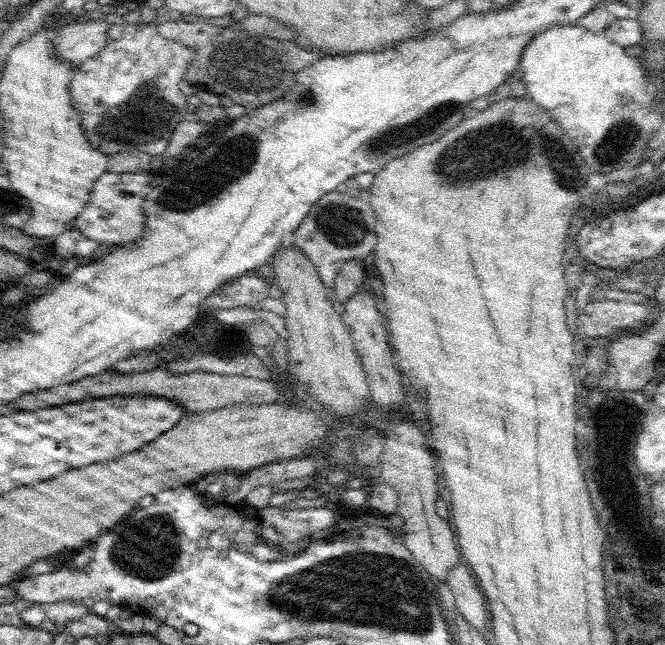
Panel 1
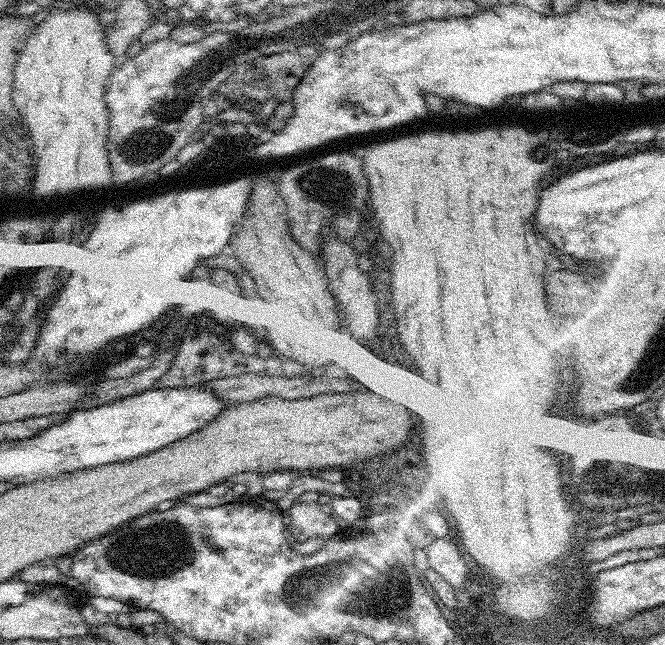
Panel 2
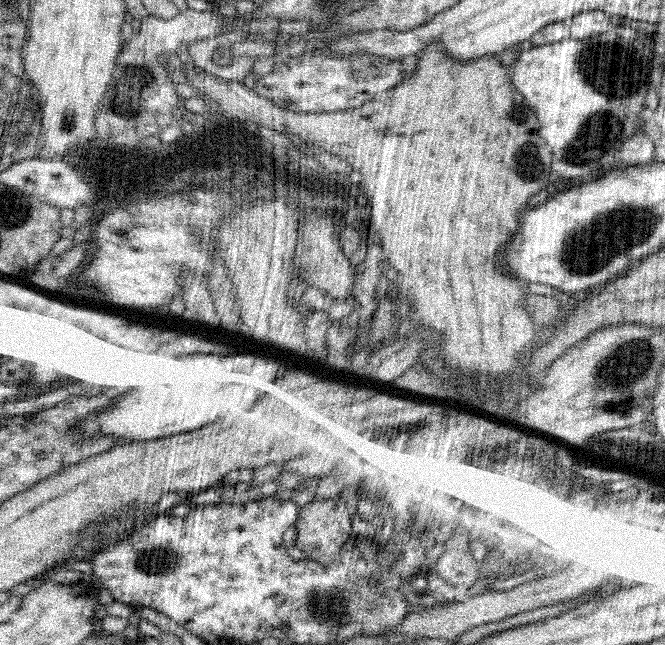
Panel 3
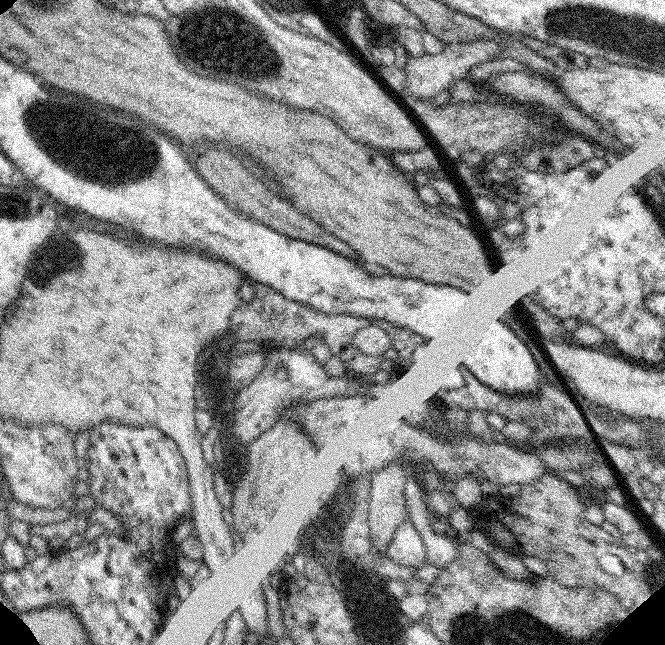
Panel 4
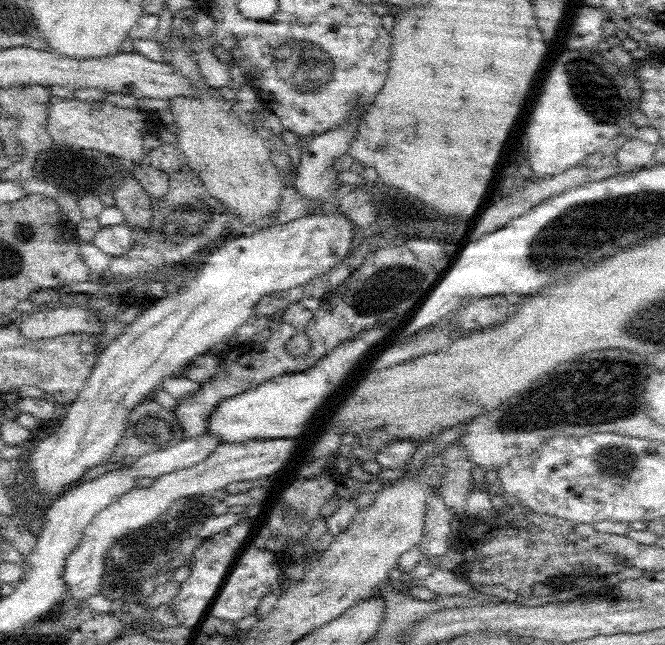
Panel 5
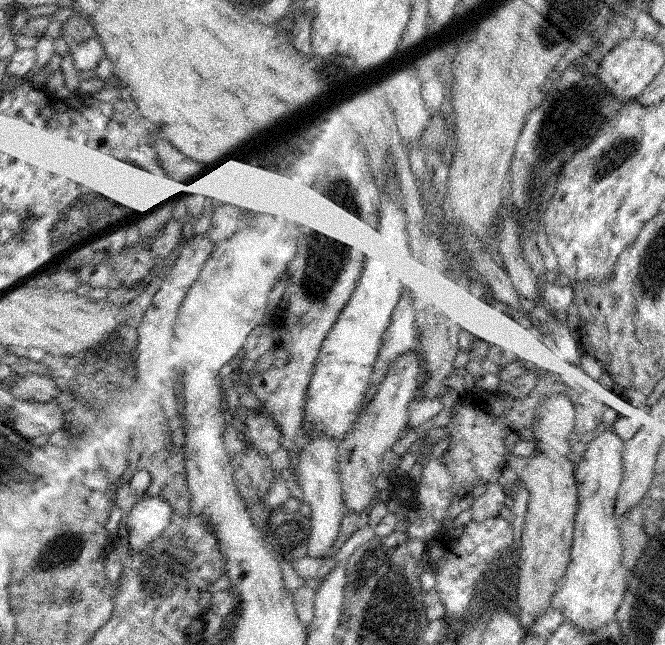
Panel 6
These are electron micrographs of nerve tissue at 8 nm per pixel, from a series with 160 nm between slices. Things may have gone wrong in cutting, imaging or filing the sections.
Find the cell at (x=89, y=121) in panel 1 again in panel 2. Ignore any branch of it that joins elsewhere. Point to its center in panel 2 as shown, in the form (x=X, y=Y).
(x=154, y=104)

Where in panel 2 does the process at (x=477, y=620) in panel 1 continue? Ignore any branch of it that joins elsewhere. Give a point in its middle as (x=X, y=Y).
(x=444, y=559)

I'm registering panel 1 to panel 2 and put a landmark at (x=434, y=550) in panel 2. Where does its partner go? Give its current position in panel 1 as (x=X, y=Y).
(x=449, y=558)

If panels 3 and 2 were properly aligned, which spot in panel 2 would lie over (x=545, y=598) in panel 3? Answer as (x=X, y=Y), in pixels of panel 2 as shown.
(x=526, y=578)

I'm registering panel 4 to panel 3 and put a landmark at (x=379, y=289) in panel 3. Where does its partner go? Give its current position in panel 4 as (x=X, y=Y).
(x=279, y=298)

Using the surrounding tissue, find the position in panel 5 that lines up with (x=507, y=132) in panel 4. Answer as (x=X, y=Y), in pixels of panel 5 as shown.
(x=338, y=580)

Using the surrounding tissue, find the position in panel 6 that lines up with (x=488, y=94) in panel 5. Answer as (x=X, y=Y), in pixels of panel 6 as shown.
(x=255, y=94)

